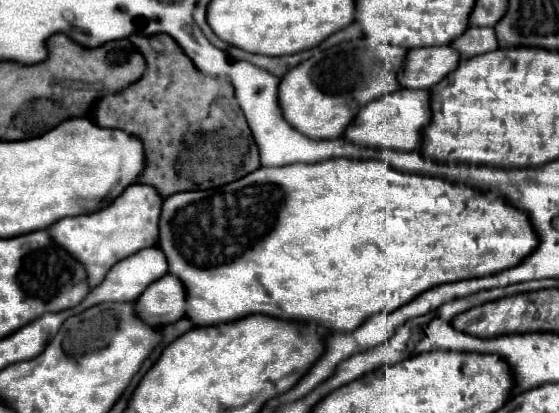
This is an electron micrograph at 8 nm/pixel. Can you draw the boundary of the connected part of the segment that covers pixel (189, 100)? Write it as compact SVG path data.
M130 35L128 39L146 59L146 71L126 89L98 99L92 115L98 127L124 129L142 141L146 163L138 183L154 187L166 199L180 191L222 187L256 171L258 147L234 103L228 79L200 75L170 35Z

